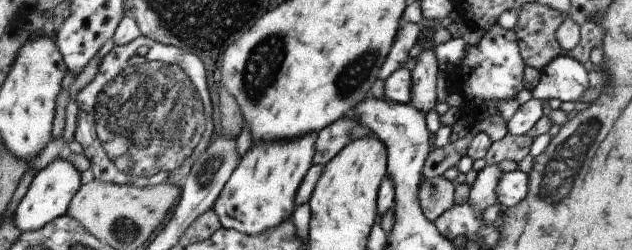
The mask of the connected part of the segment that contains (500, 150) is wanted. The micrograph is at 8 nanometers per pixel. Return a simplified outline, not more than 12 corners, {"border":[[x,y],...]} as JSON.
{"border":[[508,133],[493,142],[486,165],[504,159],[520,163],[530,155],[533,138]]}

